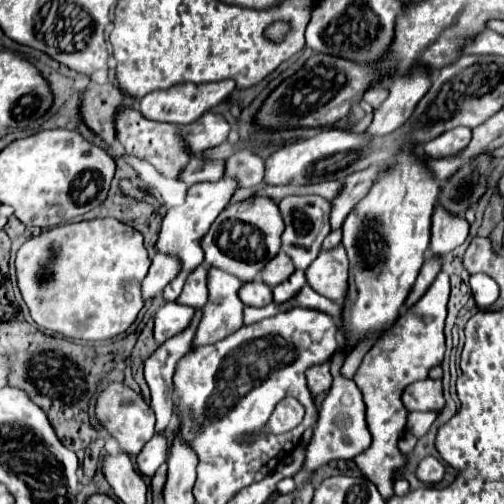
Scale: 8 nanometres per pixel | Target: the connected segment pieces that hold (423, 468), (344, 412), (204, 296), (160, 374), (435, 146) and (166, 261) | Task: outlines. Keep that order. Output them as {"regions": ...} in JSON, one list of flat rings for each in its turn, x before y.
{"regions":[[[432,456,422,458,420,464,418,464,418,470,416,470,416,476,422,482,426,482,426,484,436,484,444,476,444,466,436,458,432,458]],[[336,352,336,358,332,360,332,376,334,376,334,384,326,396,326,400,322,402,322,412,318,418,318,424,314,428,314,436,306,448,306,464,304,470,294,478,296,486,302,486,302,482,314,474,314,470,330,460,350,460,354,456,358,456,360,452,364,452,372,438,366,426,366,406,363,400,360,388,356,388,356,384,352,380,346,380,340,376,340,366,342,366,344,358,342,354]],[[200,264,200,268,196,268,196,272,192,272,192,276,188,276,188,284,184,284,184,290,178,298,180,304,192,306,192,308,202,308,208,300,208,266]],[[200,310,196,312,196,316,194,316,188,330,184,330,182,334,166,340,146,360,144,376,146,376,146,382,148,382,150,392,152,392,152,408,154,408,156,418,156,432,162,432,172,420,172,412,174,412,172,376,174,376,174,370,176,370,176,364,178,364,180,356,184,356,184,352,190,350,190,344,192,344,198,322,200,322]],[[466,126,452,128,452,130,444,132,442,136,430,140,428,144,424,144,424,152,426,152,430,158,452,156,452,154,460,152,460,148,466,148,470,136,472,136,472,130,466,128]],[[156,254,152,258,152,266,148,270,148,276,142,282,142,294,144,298,152,298,158,290,168,286,168,280,176,278,176,272,180,272,180,260,176,256,164,256]]]}

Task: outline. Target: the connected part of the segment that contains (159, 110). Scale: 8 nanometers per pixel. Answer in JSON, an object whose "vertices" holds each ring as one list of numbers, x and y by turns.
{"vertices":[[224,80,224,82,216,82,216,84,178,84,168,90,156,90,156,92,150,92,148,96,144,96,140,100,140,112,148,120,172,122,172,124,184,126,184,124,198,120,206,110,210,110,212,106,222,102,228,94,232,94,232,90,234,90,232,80]]}

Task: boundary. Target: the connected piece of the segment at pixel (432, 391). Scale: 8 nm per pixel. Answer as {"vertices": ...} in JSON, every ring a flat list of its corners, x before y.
{"vertices":[[418,380,410,384,404,394,402,402,406,410,424,410,424,412,440,412,444,408,444,396,442,396,442,382,440,380]]}

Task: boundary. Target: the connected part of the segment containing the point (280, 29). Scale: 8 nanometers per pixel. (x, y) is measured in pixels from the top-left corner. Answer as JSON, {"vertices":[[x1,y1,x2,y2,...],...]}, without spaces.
{"vertices":[[274,22,272,26,268,26,266,36,268,36,268,40,272,40,272,42,280,42,280,40,284,40,286,32,288,32,288,24,284,24,284,22]]}

